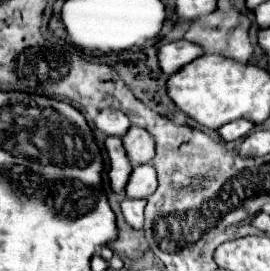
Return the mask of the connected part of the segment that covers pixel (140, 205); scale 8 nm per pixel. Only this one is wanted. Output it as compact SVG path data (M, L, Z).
M124 199L122 201L122 213L128 225L132 225L134 229L142 229L144 225L144 207L146 207L146 199Z

